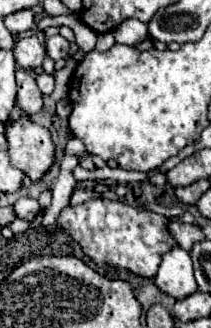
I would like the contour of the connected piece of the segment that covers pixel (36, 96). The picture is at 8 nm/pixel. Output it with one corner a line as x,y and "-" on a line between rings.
16,69
16,85
18,95
16,103
24,111
24,115
34,115
42,109
42,93
34,81
34,75
26,69

